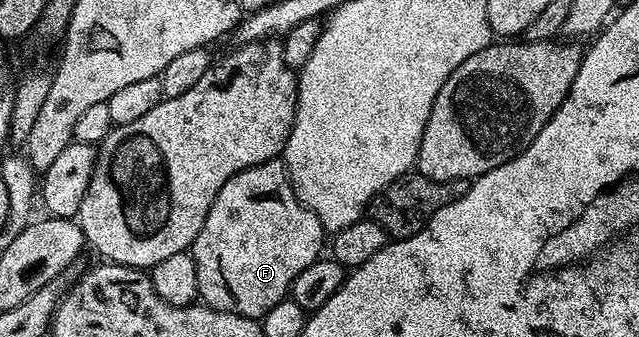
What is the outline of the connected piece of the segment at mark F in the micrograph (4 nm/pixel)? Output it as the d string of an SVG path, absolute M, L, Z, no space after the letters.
M283 159L267 160L258 166L250 166L234 178L230 178L218 190L202 230L190 249L198 270L199 299L216 312L242 314L251 320L260 320L278 302L289 299L294 278L310 262L321 259L326 248L326 230L320 219L296 198L296 191L288 179Z

